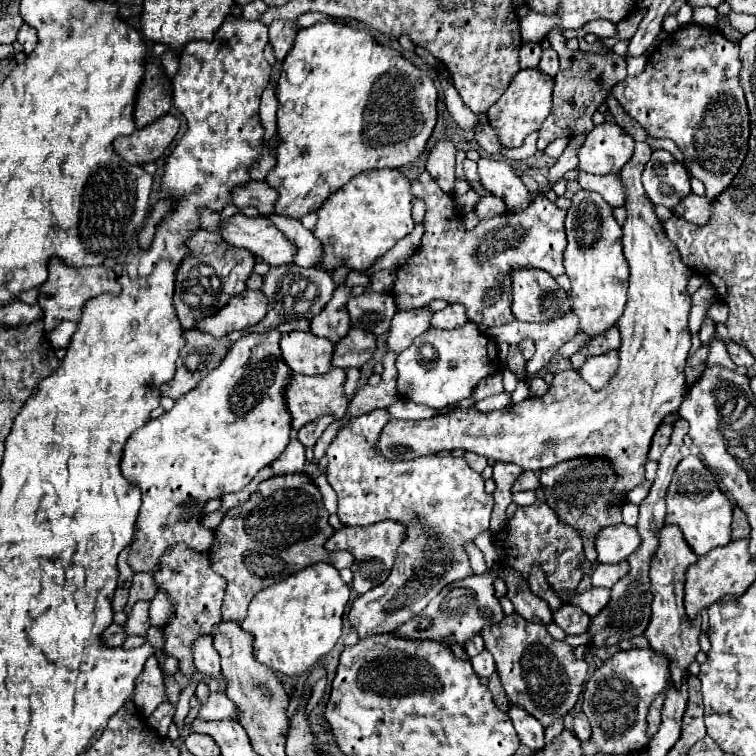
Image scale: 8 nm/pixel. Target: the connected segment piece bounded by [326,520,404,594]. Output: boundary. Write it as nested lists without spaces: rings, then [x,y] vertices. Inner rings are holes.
[[[384,520],[384,522],[370,524],[370,526],[342,526],[342,528],[334,530],[334,534],[328,538],[326,548],[328,550],[346,550],[356,558],[356,566],[352,566],[352,572],[356,572],[352,586],[358,594],[364,594],[370,588],[374,588],[386,580],[386,576],[392,570],[392,564],[396,558],[396,548],[400,546],[402,538],[404,538],[404,526],[398,522],[392,522],[392,520]]]

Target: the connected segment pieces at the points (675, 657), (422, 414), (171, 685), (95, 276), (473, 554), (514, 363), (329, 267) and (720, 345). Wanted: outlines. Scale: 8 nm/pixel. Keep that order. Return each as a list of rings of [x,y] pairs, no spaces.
[[[664,526],[660,530],[660,546],[652,556],[650,564],[650,590],[652,590],[652,620],[644,632],[644,636],[650,640],[650,648],[658,654],[664,654],[670,658],[670,678],[676,688],[682,686],[682,676],[688,672],[690,664],[696,662],[696,654],[700,652],[698,638],[702,634],[700,630],[700,618],[688,620],[684,612],[684,574],[688,566],[692,566],[698,560],[698,556],[692,552],[692,548],[684,542],[684,536],[680,534],[678,526]]]
[[[398,400],[386,410],[390,418],[402,418],[402,420],[422,420],[422,418],[432,418],[438,414],[438,410],[432,410],[428,406],[420,406],[408,400]]]
[[[162,672],[162,676],[164,676],[164,682],[166,682],[166,698],[168,698],[170,704],[176,704],[178,698],[180,698],[180,684],[176,682],[174,676],[170,676],[166,672]]]
[[[52,258],[48,262],[48,280],[40,286],[40,296],[38,304],[44,310],[44,330],[50,332],[56,326],[60,326],[64,320],[70,322],[80,322],[82,318],[82,308],[90,298],[96,298],[104,292],[120,294],[120,284],[118,276],[114,270],[108,270],[104,266],[90,266],[90,268],[68,268],[60,258]]]
[[[466,544],[466,552],[468,552],[468,558],[470,558],[470,566],[472,566],[472,570],[474,570],[476,574],[486,574],[488,568],[486,568],[486,564],[484,564],[484,556],[482,556],[482,552],[480,552],[474,544]]]
[[[510,346],[506,362],[508,362],[510,370],[514,370],[514,372],[518,374],[518,378],[520,378],[520,380],[526,380],[526,372],[524,372],[524,364],[526,364],[526,360],[522,358],[522,352],[520,352],[520,348],[518,348],[518,346]]]
[[[368,170],[332,194],[316,214],[318,222],[312,234],[322,244],[322,260],[314,268],[332,272],[346,266],[366,274],[378,258],[414,230],[410,180],[400,170]]]
[[[714,338],[710,343],[706,367],[714,364],[722,365],[731,370],[735,370],[737,368],[735,363],[730,358],[725,344],[717,338]]]

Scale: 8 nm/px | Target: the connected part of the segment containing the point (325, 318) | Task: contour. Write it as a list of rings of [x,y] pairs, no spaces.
[[[340,286],[334,290],[332,300],[322,308],[320,314],[310,320],[312,334],[328,338],[332,344],[346,336],[346,332],[350,330],[350,314],[346,310],[346,300],[352,296],[350,292],[352,290],[348,286]]]

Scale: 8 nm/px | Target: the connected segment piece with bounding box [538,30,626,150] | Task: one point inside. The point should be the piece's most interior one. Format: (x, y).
(583, 80)

